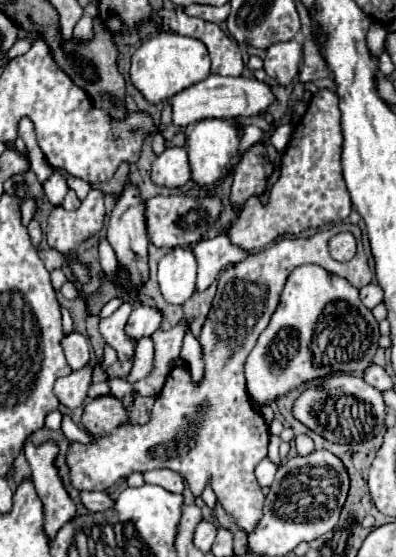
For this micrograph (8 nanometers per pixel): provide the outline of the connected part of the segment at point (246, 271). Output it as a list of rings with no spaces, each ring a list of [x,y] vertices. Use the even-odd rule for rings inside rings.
[[[338,223],[308,239],[280,239],[266,251],[250,253],[244,261],[228,267],[218,279],[218,291],[200,335],[204,381],[192,385],[188,367],[174,367],[162,395],[156,397],[156,401],[164,403],[154,405],[150,423],[146,425],[130,425],[124,403],[114,395],[92,399],[82,413],[82,425],[92,443],[72,443],[66,453],[74,489],[106,491],[134,471],[146,473],[150,469],[166,467],[180,473],[196,497],[202,495],[204,485],[210,481],[218,503],[234,519],[236,527],[246,535],[252,533],[262,517],[264,505],[264,491],[254,477],[254,469],[268,453],[268,427],[250,403],[244,361],[254,349],[260,333],[268,327],[284,283],[296,267],[306,263],[322,265],[326,271],[348,279],[358,289],[372,281],[360,235],[358,225]],[[342,231],[350,231],[358,241],[356,255],[344,263],[332,259],[328,253],[330,237]]]

